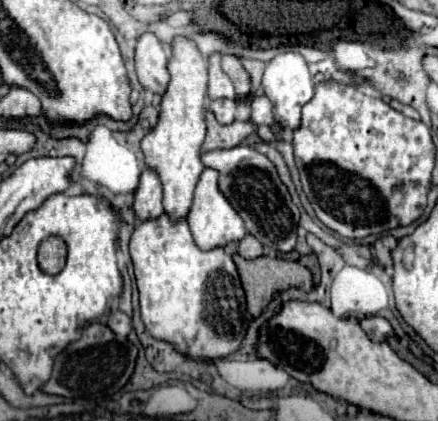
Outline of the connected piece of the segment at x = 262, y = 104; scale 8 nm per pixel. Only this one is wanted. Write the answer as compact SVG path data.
M256 94L250 102L250 108L252 108L252 114L250 114L250 120L254 120L256 126L260 124L268 124L276 134L280 132L280 126L274 118L274 112L272 112L272 104L270 100L264 96L264 94Z

